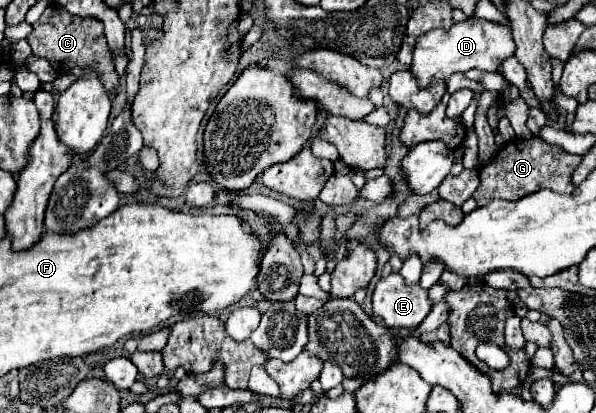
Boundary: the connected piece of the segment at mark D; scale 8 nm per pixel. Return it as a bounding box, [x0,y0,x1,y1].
[412,17,516,87]

